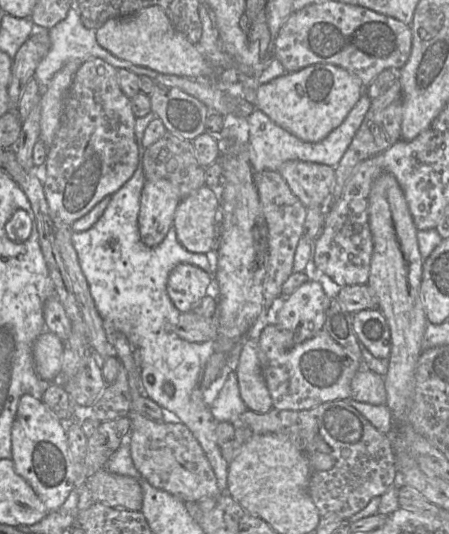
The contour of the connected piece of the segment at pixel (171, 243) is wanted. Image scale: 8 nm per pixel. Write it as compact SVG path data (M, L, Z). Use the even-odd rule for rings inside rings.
M151 111L144 117L136 118L134 131L138 147L138 166L134 174L118 191L111 195L109 204L98 221L86 231L73 231L71 241L76 251L80 268L86 278L91 296L96 309L102 317L103 323L111 322L116 330L122 332L127 337L133 348L138 348L141 351L141 381L148 397L162 409L167 409L174 413L188 427L202 447L215 473L219 488L222 491L227 491L229 463L223 458L217 442L217 424L218 422L236 419L248 410L248 408L240 396L238 379L235 372L228 374L222 389L212 405L209 407L205 403L203 398L203 391L205 389L202 389L200 385L201 345L197 342L187 342L174 333L174 326L181 312L174 306L167 293L168 276L175 266L181 263L188 263L209 273L211 270L209 259L205 253L192 253L186 250L179 243L173 225L169 228L163 241L155 247L149 247L142 242L138 229L141 192L146 180L143 171L145 148L142 144L142 138L146 127L155 117L156 115ZM166 382L171 382L174 385L175 390L172 396L167 395L163 390L163 385Z

